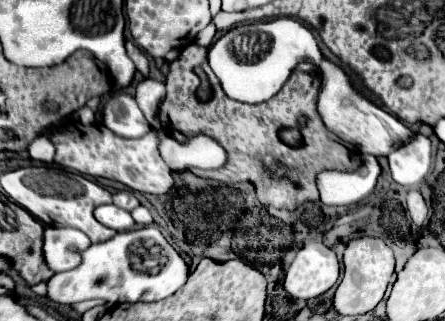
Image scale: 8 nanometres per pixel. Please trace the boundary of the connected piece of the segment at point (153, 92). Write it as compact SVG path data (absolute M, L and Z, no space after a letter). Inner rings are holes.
M146 78L136 86L136 102L140 102L142 112L150 112L152 128L162 128L160 120L158 120L158 106L160 106L160 100L164 98L164 94L166 94L166 90L158 80Z

